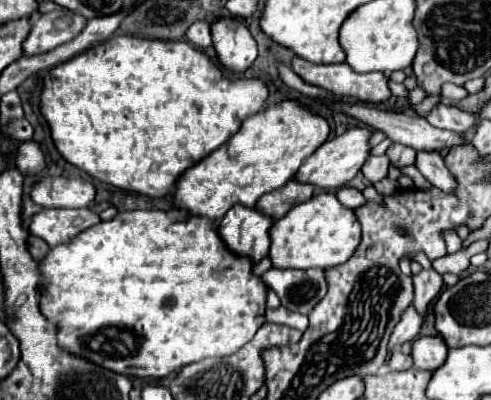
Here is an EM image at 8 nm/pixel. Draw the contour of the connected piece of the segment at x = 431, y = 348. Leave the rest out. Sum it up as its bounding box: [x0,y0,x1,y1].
[413,337,447,371]

